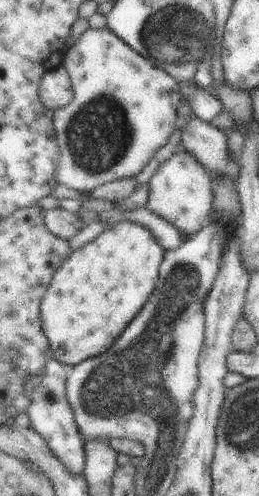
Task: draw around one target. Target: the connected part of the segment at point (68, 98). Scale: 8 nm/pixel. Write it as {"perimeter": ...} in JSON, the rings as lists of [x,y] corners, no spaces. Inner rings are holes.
{"perimeter":[[[65,64],[45,75],[42,83],[42,100],[51,110],[59,111],[74,102],[74,80]]]}

